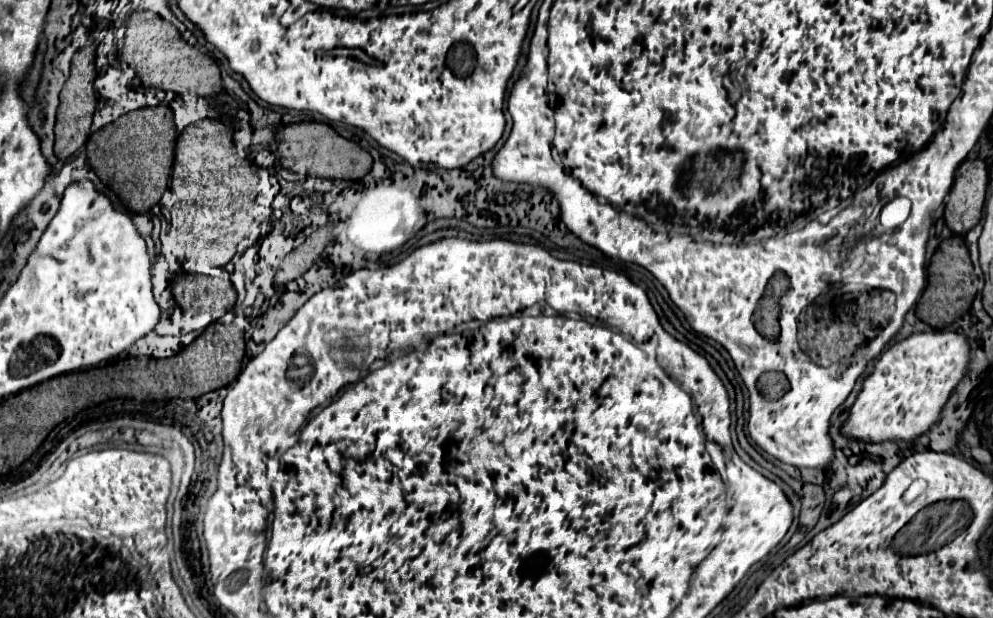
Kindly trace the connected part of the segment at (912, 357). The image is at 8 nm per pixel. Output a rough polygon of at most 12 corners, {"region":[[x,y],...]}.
{"region":[[910,334],[864,378],[842,436],[918,442],[968,374],[968,338]]}

